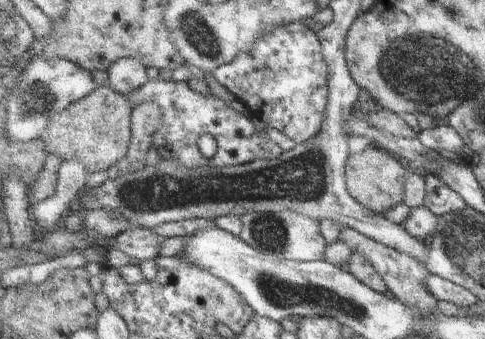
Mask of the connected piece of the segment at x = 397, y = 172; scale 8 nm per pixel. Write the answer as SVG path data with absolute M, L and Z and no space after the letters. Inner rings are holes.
M371 145L361 152L350 154L347 160L345 182L349 194L378 215L404 203L405 182L410 173L410 166L398 162L388 153L385 149Z

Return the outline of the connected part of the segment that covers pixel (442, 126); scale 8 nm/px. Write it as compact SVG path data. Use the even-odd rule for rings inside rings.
M436 121L433 128L421 131L419 138L427 148L443 156L455 157L466 153L467 146L462 135L447 122Z

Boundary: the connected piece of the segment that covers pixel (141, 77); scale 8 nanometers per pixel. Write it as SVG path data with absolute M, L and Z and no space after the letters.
M133 57L118 60L112 64L107 72L106 85L126 97L129 92L139 90L141 86L145 86L149 82L147 67L140 60Z

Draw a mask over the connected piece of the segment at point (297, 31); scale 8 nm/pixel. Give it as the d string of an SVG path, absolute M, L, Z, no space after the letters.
M296 22L273 28L269 36L261 36L261 40L257 40L253 52L245 52L244 55L237 56L237 60L233 60L231 64L223 64L212 76L233 93L253 117L284 133L296 145L313 140L317 132L321 132L321 124L324 123L325 110L329 104L329 66L325 64L324 48L316 30L311 30L305 24Z

